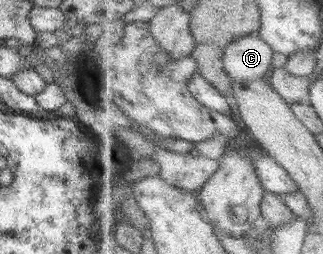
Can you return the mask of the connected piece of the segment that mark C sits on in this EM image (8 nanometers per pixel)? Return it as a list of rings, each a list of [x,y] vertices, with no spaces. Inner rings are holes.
[[[261,34],[241,37],[226,48],[224,57],[226,70],[239,80],[255,80],[267,77],[273,69],[275,48]]]

